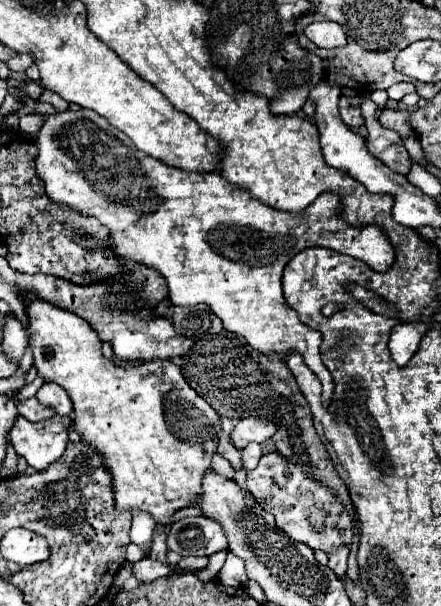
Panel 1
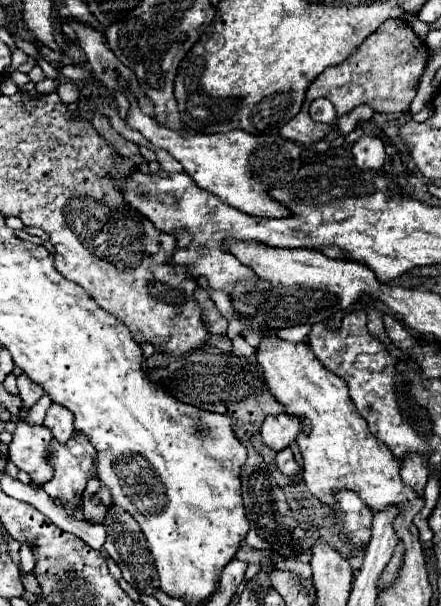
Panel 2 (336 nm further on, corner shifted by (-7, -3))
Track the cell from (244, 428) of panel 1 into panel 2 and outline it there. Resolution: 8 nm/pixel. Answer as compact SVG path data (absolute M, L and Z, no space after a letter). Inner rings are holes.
M270 415L266 417L266 421L262 423L262 441L274 449L274 451L282 451L286 449L296 437L298 433L304 429L304 421L300 417L292 417L292 415Z

